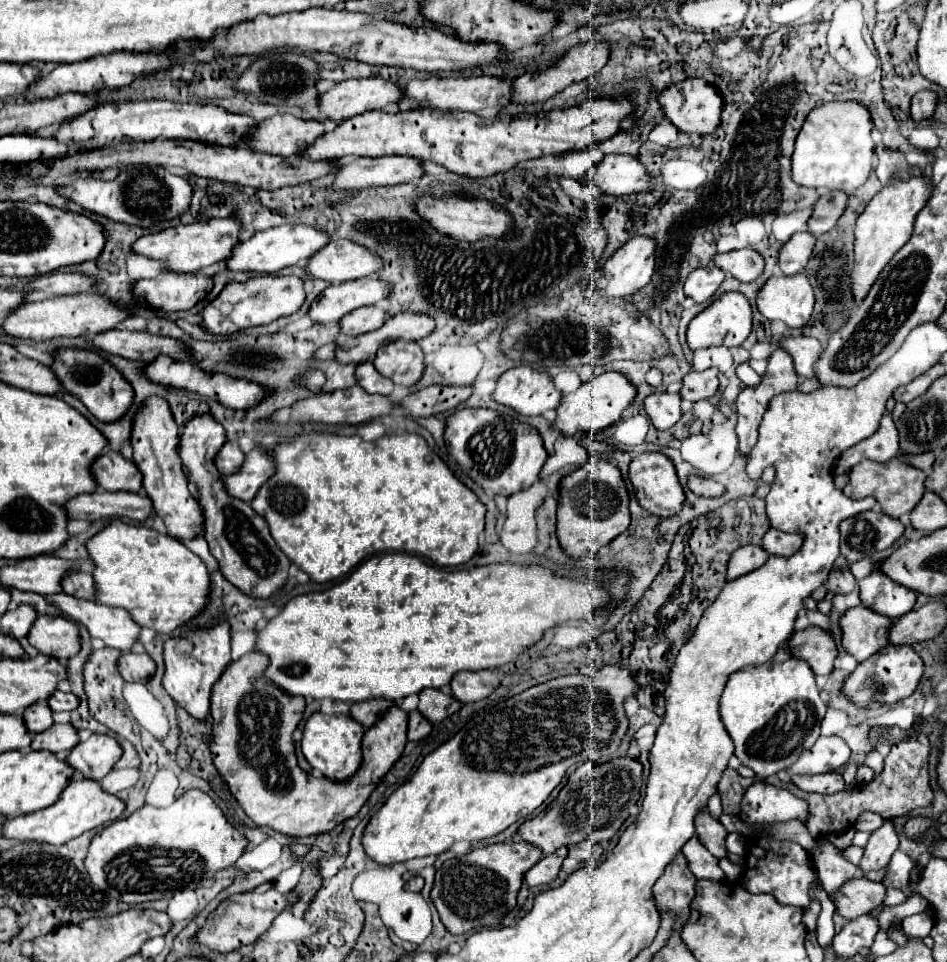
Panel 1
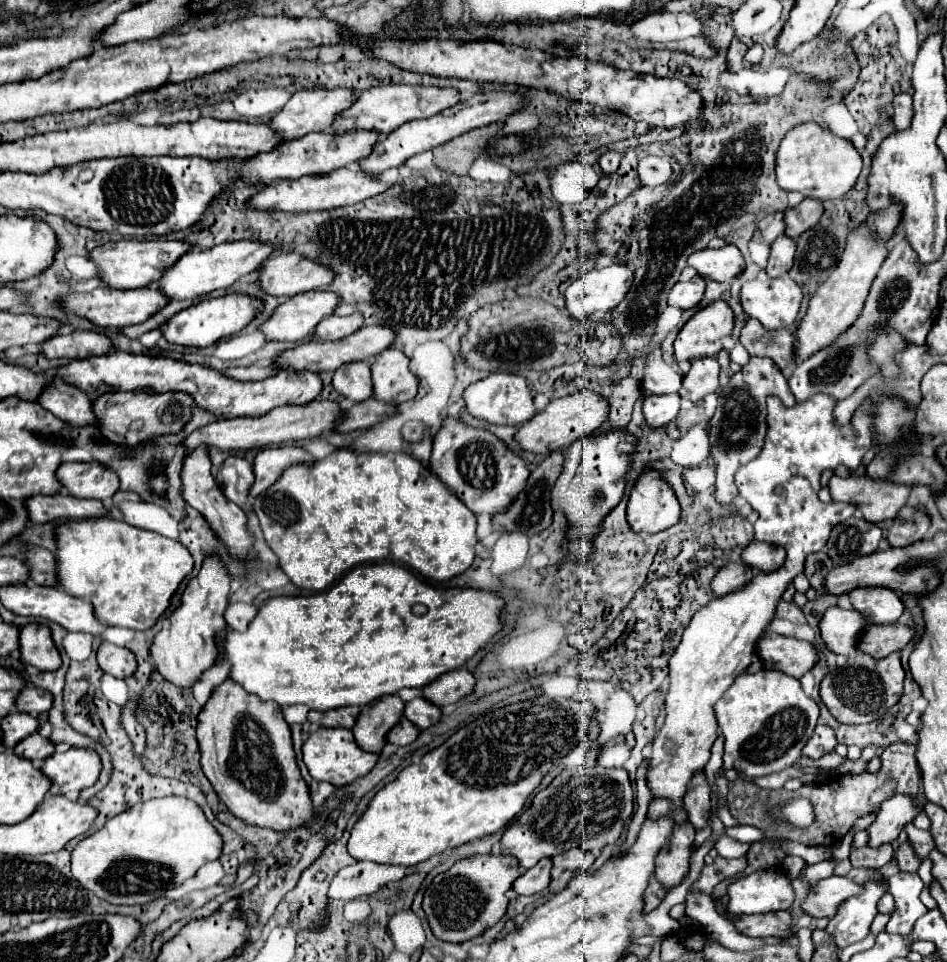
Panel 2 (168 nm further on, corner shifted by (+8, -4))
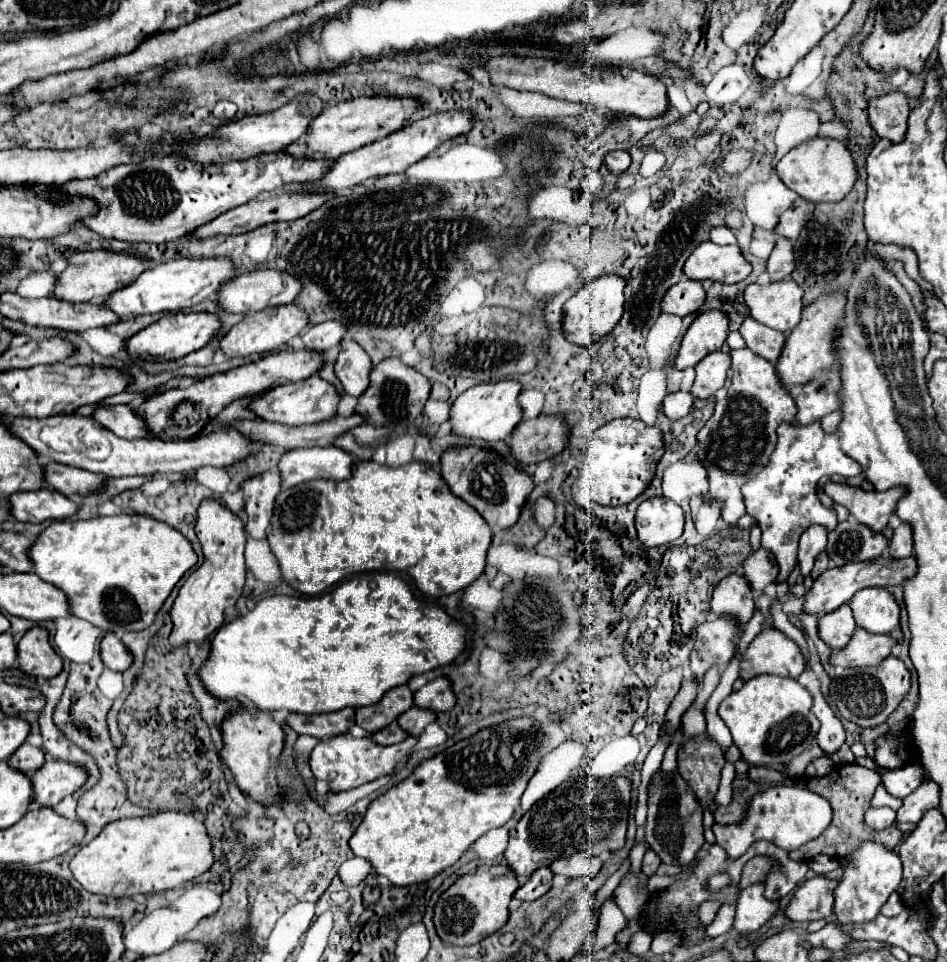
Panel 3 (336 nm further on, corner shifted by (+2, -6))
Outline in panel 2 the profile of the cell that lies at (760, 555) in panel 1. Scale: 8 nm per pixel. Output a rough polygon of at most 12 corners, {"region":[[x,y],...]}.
{"region":[[728,562],[710,586],[720,598],[744,588],[754,574],[746,564]]}

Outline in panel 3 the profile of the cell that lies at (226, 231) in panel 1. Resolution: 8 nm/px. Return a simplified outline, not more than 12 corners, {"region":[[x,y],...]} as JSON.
{"region":[[114,250],[76,252],[56,296],[102,302],[130,286],[150,258]]}

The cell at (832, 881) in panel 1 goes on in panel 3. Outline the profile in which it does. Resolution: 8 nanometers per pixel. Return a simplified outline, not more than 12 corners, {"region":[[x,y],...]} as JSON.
{"region":[[870,808],[864,814],[866,826],[876,832],[892,826],[896,812]]}

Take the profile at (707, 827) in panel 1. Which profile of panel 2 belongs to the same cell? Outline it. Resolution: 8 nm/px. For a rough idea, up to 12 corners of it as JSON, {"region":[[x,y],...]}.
{"region":[[704,770],[690,780],[684,796],[696,830],[710,818],[710,784]]}

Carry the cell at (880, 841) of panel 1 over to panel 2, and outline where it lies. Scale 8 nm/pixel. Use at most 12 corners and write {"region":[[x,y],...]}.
{"region":[[892,796],[880,806],[868,844],[894,842],[924,802]]}

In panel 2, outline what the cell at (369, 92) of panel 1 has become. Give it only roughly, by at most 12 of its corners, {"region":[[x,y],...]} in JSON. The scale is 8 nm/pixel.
{"region":[[300,90],[268,126],[294,140],[330,132],[352,90]]}

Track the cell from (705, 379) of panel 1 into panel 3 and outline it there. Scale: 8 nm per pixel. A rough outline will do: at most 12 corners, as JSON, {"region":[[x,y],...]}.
{"region":[[720,350],[696,366],[690,394],[700,400],[724,386],[730,356]]}

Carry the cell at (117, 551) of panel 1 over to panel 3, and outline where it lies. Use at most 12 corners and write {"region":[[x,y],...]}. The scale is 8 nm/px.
{"region":[[144,516],[52,522],[34,572],[102,630],[148,628],[198,562]]}

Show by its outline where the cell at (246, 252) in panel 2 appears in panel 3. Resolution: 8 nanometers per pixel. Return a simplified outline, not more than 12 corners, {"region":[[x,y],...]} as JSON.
{"region":[[230,258],[152,266],[104,304],[120,318],[180,312],[214,296]]}

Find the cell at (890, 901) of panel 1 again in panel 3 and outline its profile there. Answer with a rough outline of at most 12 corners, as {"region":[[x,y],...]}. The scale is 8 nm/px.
{"region":[[892,894],[884,904],[884,916],[898,916],[902,912],[900,894]]}

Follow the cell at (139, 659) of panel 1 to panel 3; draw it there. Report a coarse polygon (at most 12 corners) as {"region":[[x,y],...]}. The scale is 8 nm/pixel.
{"region":[[108,632],[100,642],[106,668],[124,672],[132,652]]}

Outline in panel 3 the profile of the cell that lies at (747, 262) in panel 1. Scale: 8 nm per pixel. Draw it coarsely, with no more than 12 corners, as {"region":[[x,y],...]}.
{"region":[[702,242],[686,278],[742,282],[752,266],[738,246]]}

